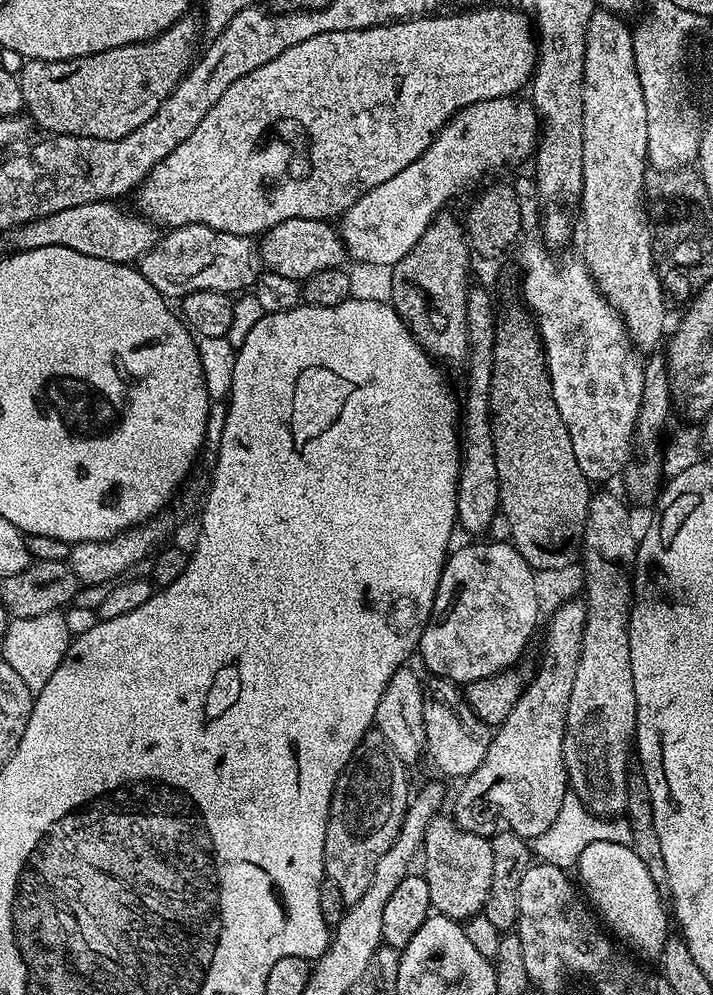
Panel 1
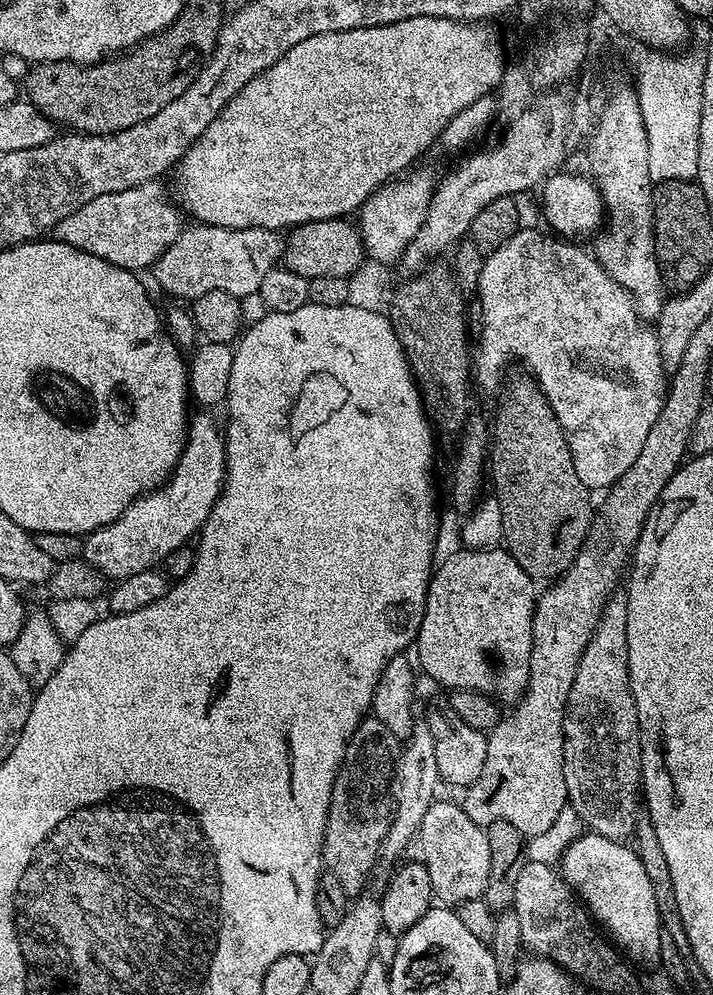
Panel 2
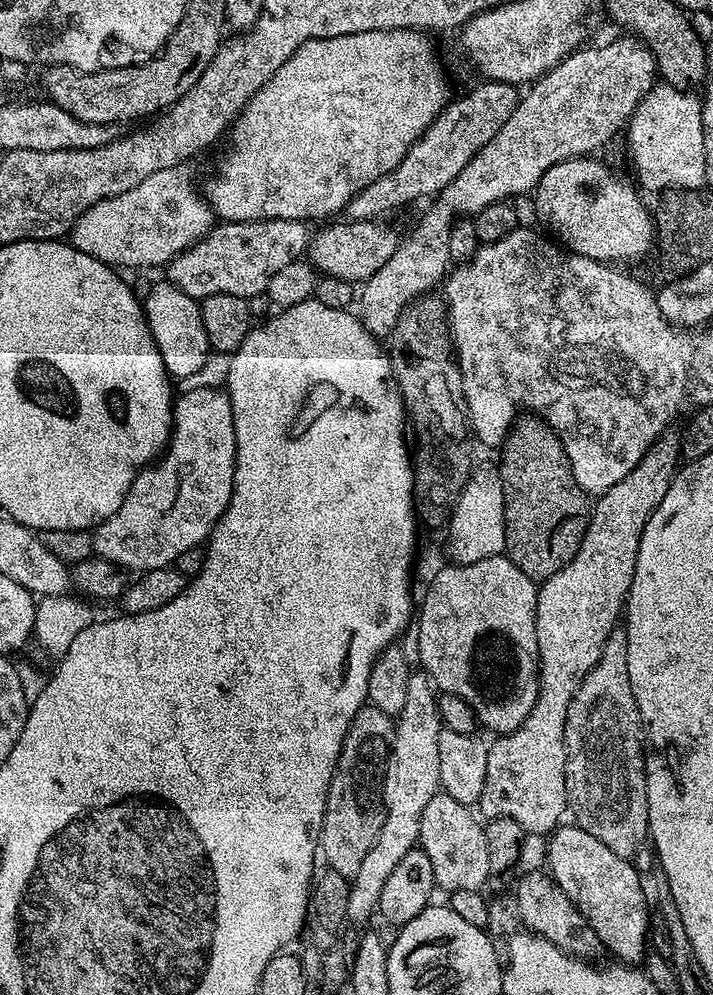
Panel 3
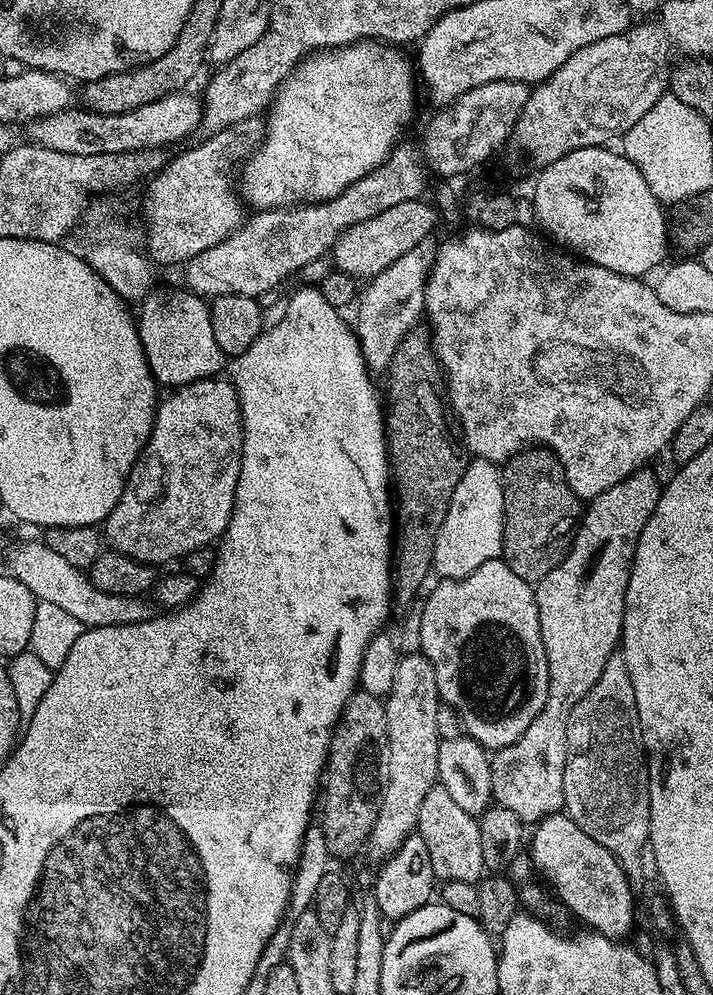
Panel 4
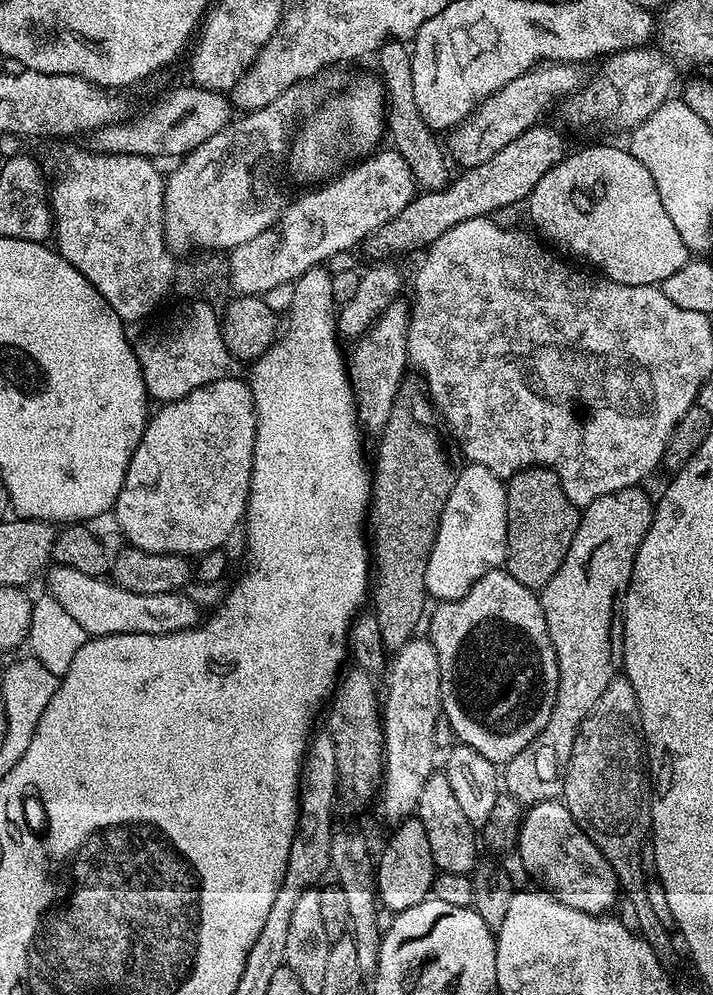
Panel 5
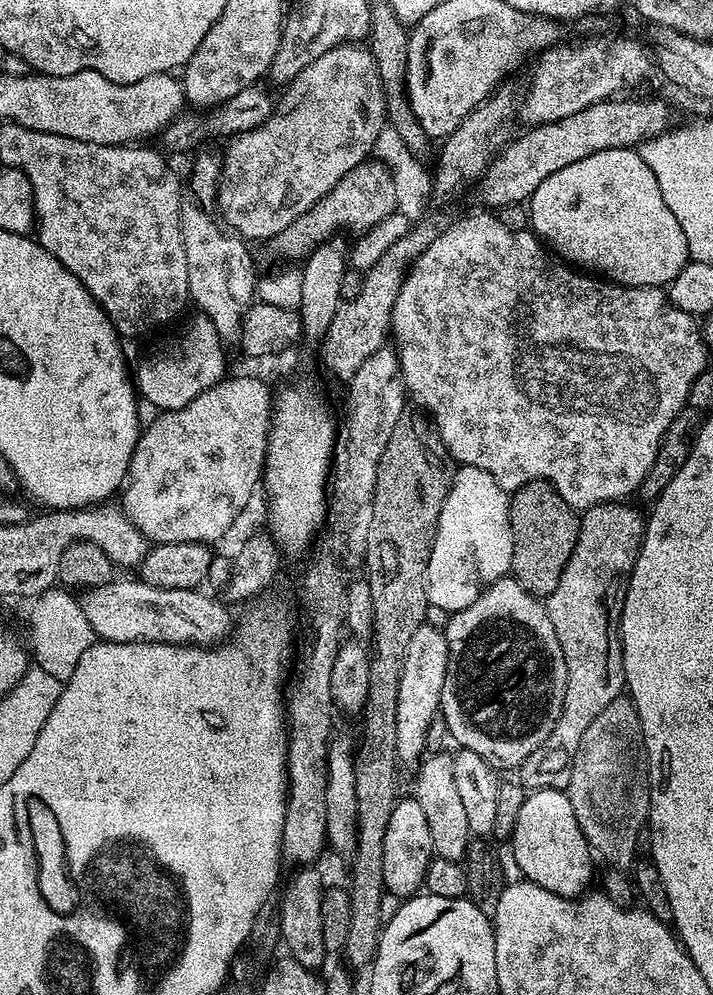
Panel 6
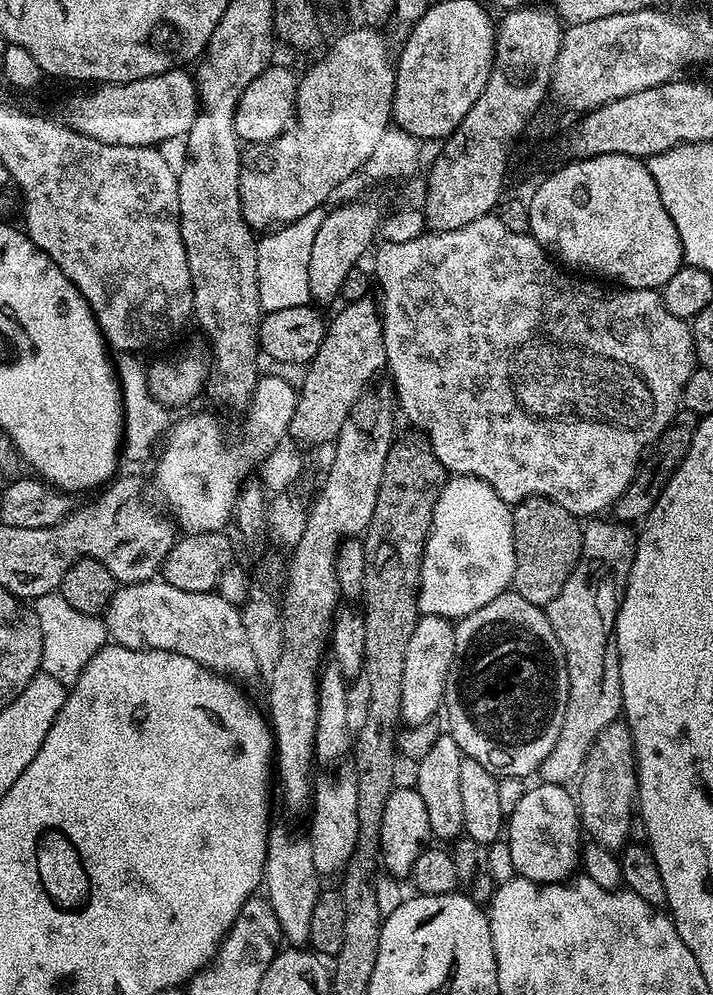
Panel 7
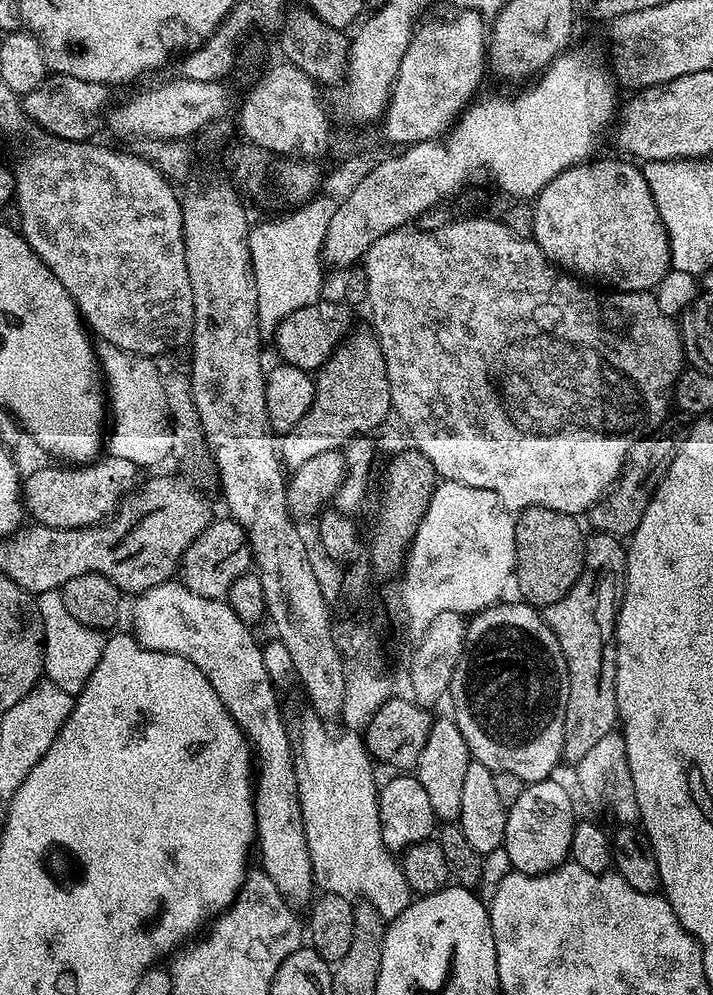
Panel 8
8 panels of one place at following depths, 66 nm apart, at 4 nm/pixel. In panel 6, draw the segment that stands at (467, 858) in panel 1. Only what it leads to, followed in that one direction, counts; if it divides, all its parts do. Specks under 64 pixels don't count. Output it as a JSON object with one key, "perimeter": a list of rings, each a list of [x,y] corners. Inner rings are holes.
{"perimeter":[[[441,750],[425,755],[419,761],[420,769],[416,772],[416,792],[414,798],[426,814],[430,825],[430,842],[436,856],[447,860],[463,861],[468,852],[468,845],[473,839],[470,825],[466,818],[466,809],[462,806],[458,789],[454,782],[454,762],[447,751]]]}

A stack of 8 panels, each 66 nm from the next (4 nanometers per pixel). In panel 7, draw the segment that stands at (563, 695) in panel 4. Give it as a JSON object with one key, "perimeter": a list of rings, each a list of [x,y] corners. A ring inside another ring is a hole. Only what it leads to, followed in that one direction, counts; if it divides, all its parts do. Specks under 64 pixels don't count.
{"perimeter":[[[596,518],[583,525],[580,557],[562,586],[562,594],[546,606],[548,621],[564,647],[568,671],[566,714],[554,750],[540,764],[539,779],[546,784],[567,785],[584,768],[584,759],[598,734],[621,715],[622,678],[616,649],[616,612],[620,608],[618,586],[628,582],[636,553],[636,536],[629,525],[615,519]]]}

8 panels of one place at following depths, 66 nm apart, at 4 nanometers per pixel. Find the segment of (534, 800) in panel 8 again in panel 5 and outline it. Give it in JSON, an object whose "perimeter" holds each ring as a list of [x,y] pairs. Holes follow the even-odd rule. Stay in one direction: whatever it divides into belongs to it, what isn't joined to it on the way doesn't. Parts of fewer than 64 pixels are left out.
{"perimeter":[[[559,799],[543,800],[523,813],[518,851],[525,873],[532,880],[541,880],[547,891],[574,910],[603,916],[615,909],[617,900],[622,896],[610,862],[606,862],[602,850],[590,842],[568,807]]]}

